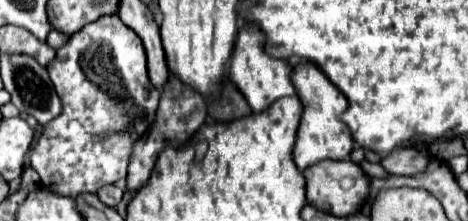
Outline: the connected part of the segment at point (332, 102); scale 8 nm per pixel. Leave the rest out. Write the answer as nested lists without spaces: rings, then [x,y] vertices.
[[[300,62],[292,68],[292,84],[296,94],[304,104],[304,114],[298,128],[298,138],[294,144],[294,162],[300,170],[320,162],[320,160],[346,160],[354,148],[354,140],[348,132],[348,126],[340,120],[340,114],[348,108],[346,96],[334,88],[334,84],[320,72],[312,62]]]

